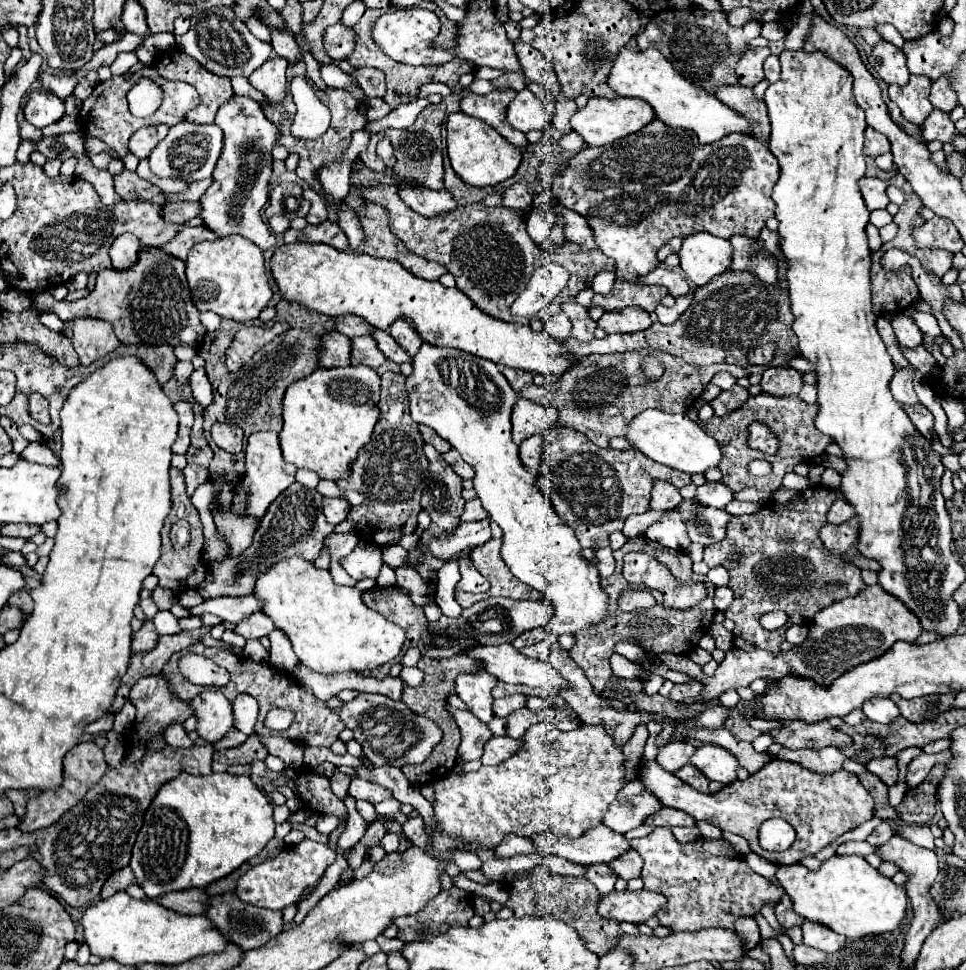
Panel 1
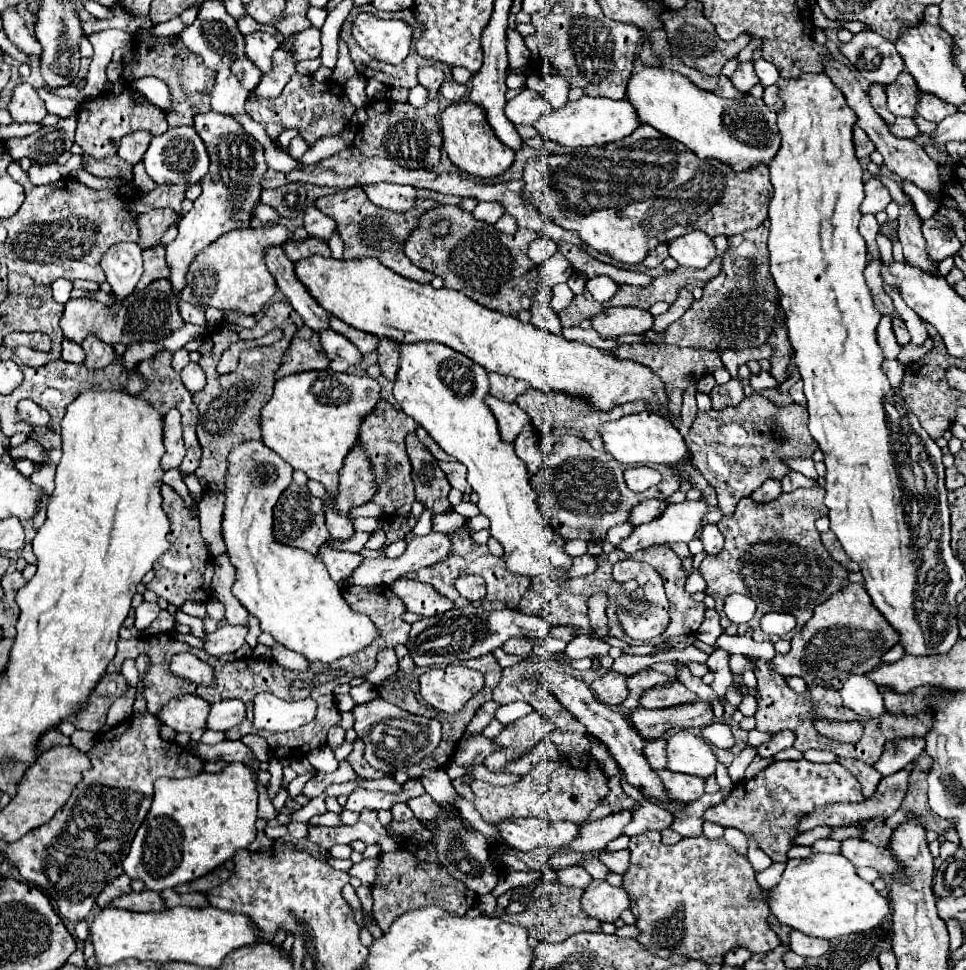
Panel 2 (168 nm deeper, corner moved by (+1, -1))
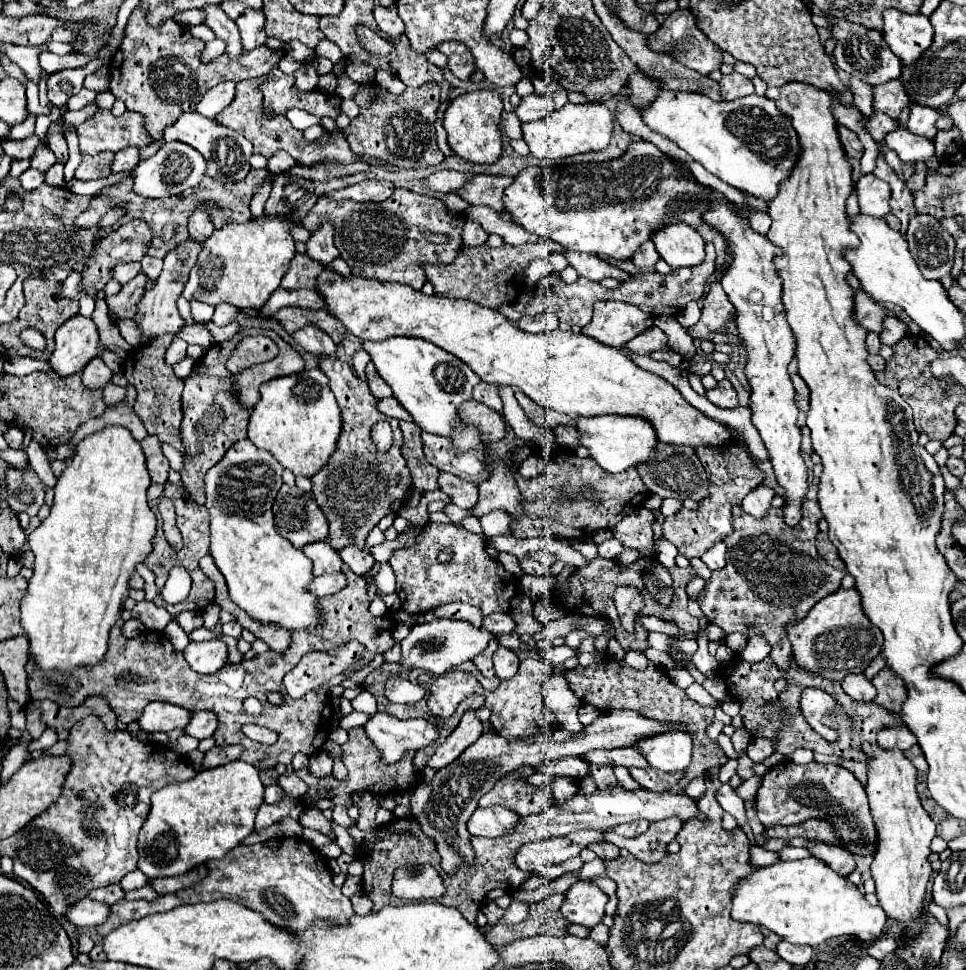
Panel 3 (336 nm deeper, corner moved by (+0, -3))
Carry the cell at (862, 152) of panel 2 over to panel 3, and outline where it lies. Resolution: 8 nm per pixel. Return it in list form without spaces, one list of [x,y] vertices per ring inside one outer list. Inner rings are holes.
[[[839,126],[837,130],[839,130],[841,144],[843,144],[843,148],[845,148],[845,154],[847,154],[849,158],[857,158],[857,160],[859,160],[859,158],[863,156],[863,146],[861,146],[859,136],[857,136],[853,130],[845,128],[845,126]]]

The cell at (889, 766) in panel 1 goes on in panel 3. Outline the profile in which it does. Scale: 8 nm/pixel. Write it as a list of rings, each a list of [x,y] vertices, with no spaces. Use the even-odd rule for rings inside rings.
[[[885,728],[877,734],[877,744],[881,748],[887,748],[887,750],[899,748],[899,750],[905,752],[911,746],[915,746],[917,740],[915,740],[915,734],[907,728]]]

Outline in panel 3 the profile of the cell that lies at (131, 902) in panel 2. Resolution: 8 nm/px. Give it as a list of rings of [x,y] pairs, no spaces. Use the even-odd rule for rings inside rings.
[[[85,898],[85,900],[77,902],[65,916],[69,918],[69,922],[73,922],[79,928],[99,926],[99,924],[103,924],[103,920],[109,920],[111,906],[99,904],[99,902],[91,900],[91,898]]]

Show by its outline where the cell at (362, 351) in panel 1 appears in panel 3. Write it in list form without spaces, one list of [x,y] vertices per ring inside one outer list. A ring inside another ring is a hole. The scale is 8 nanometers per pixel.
[[[303,328],[293,334],[293,338],[315,356],[337,356],[337,344],[323,334],[319,328]]]

